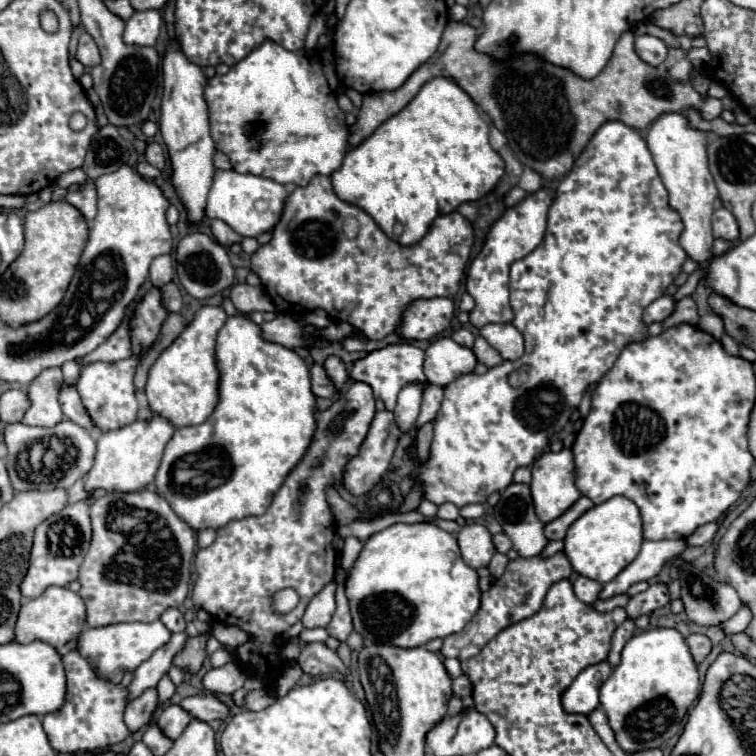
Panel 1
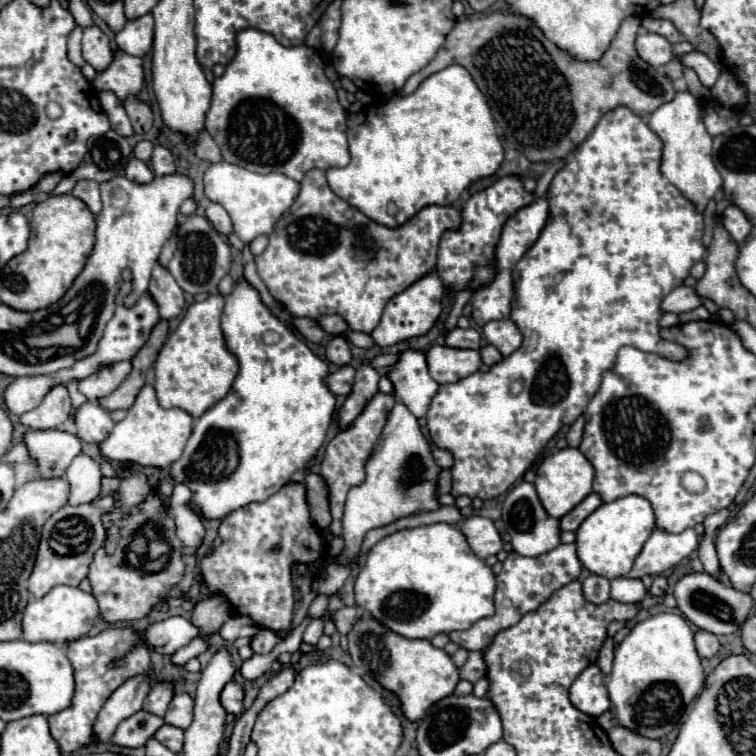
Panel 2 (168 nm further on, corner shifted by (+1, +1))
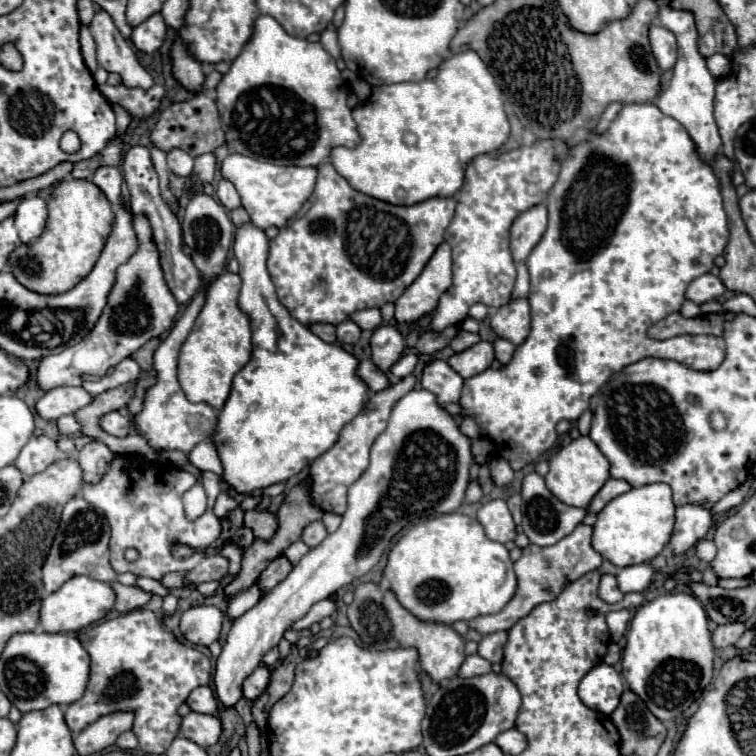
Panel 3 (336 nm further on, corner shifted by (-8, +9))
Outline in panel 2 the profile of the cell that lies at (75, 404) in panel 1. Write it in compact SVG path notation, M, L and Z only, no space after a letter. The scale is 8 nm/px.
M85 402L75 410L75 428L77 436L83 442L97 444L101 442L109 430L113 430L115 422L111 420L111 414L103 410L97 402Z

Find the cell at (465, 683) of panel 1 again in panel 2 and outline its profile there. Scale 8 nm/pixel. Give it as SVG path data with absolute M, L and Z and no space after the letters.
M471 652L463 668L459 670L461 678L475 684L479 678L485 676L485 664L483 664L483 652Z

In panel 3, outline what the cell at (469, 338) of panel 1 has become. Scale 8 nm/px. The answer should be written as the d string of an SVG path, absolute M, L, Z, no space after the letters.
M460 330L458 336L450 342L450 348L452 348L454 352L464 352L466 348L470 348L470 346L474 346L474 344L478 344L478 342L480 342L480 336L478 336L478 334L470 334L470 332L466 332L466 330Z

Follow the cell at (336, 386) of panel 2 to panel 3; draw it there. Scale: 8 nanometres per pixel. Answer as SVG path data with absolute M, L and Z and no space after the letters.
M362 360L358 374L370 386L372 392L382 392L382 390L386 390L390 386L388 372L380 370L372 360Z

